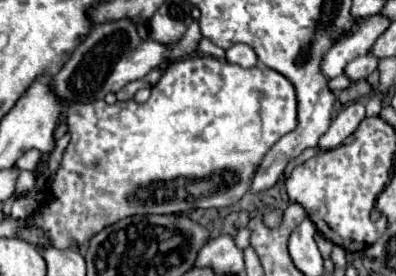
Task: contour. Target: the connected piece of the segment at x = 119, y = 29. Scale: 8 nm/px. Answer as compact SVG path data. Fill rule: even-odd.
M130 19L94 25L90 35L76 47L76 51L64 63L64 67L50 79L50 87L56 93L56 97L62 101L64 109L74 103L94 103L98 99L104 99L106 93L116 93L126 83L146 77L148 71L156 69L162 63L162 59L178 59L178 57L194 55L200 37L202 33L198 21L194 21L188 27L184 39L170 45L162 45L152 39L142 41L138 37L136 25Z

